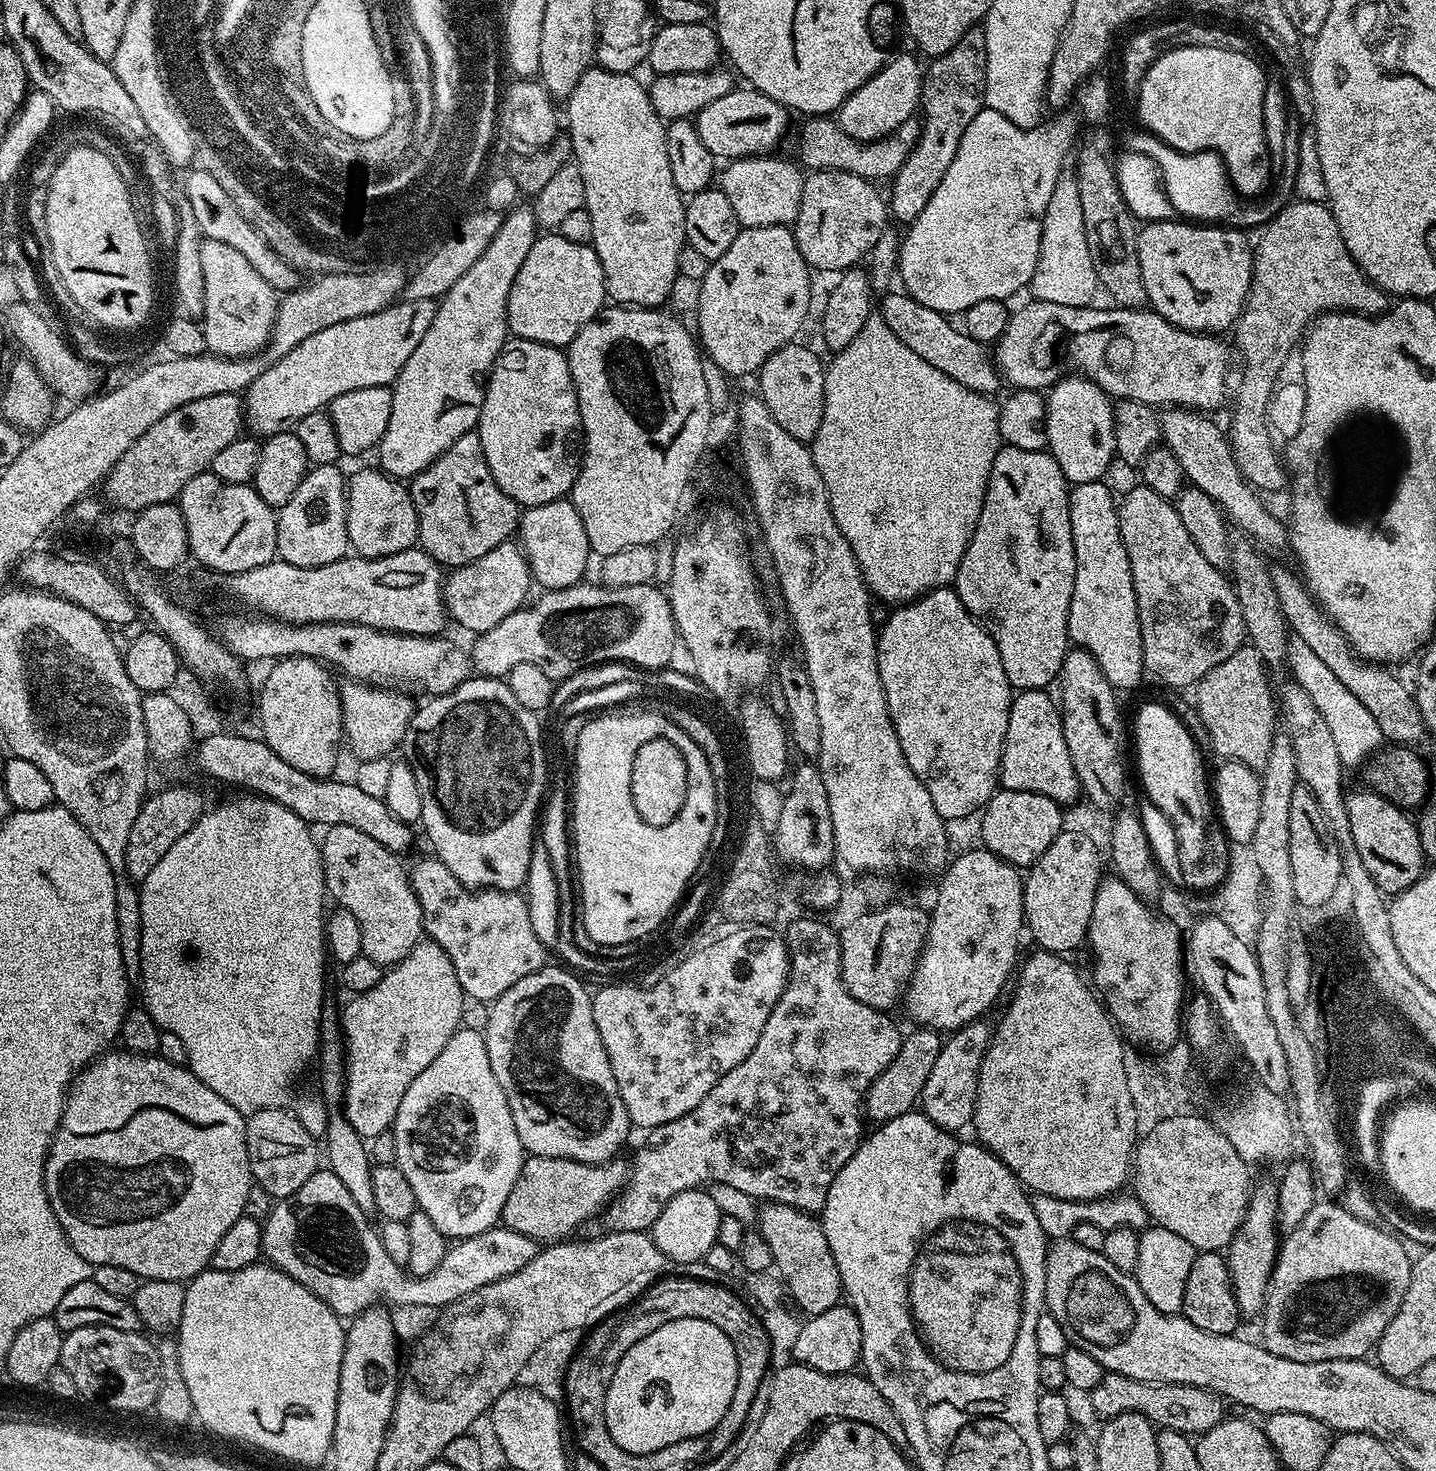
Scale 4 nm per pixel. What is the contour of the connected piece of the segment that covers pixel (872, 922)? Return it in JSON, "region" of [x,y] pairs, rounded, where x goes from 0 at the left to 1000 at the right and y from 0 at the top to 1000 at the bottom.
{"region":[[[618,615],[616,617],[610,617],[608,620],[600,619],[591,629],[586,630],[585,638],[585,661],[589,673],[597,681],[607,685],[621,687],[624,682],[627,682],[632,671],[632,666],[638,658],[638,654],[643,646],[643,639],[646,636],[647,621],[635,615]]]}

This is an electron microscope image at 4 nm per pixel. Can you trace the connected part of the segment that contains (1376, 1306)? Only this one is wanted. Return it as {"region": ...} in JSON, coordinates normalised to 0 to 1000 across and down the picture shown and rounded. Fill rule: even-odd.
{"region":[[[930,817],[930,818],[916,818],[912,823],[912,825],[909,825],[909,828],[907,828],[907,831],[904,831],[903,835],[893,841],[889,852],[889,860],[886,862],[886,872],[883,874],[883,881],[880,883],[879,890],[879,895],[880,895],[879,913],[880,916],[884,918],[884,920],[890,920],[890,923],[898,923],[901,926],[946,925],[952,923],[953,921],[952,919],[955,916],[956,918],[960,914],[961,908],[965,904],[965,901],[968,901],[971,893],[974,893],[974,891],[979,882],[979,877],[982,874],[984,855],[981,854],[977,845],[978,846],[978,844],[974,840],[967,837],[966,834],[943,827],[933,817]]]}

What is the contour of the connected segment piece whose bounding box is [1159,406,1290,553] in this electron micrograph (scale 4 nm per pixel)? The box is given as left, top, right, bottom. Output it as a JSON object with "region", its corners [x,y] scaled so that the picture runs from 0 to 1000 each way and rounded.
{"region":[[[811,277],[807,281],[810,304],[815,306],[818,311],[820,311],[827,328],[845,339],[845,341],[852,346],[853,351],[881,376],[891,375],[893,373],[895,375],[898,370],[898,362],[895,354],[893,356],[877,341],[878,335],[870,329],[862,318],[856,297],[853,294],[852,296],[849,290],[838,283],[841,282],[836,279]]]}

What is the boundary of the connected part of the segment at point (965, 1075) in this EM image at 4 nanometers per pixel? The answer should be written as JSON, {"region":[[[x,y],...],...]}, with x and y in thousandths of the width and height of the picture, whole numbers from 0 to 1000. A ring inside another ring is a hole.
{"region":[[[683,692],[665,700],[655,709],[653,722],[650,722],[650,725],[645,733],[645,738],[642,738],[640,755],[643,756],[645,760],[648,760],[648,763],[664,771],[668,770],[669,769],[668,767],[673,768],[677,763],[684,719],[687,717],[688,709],[691,708],[692,703],[692,700],[689,696],[688,699],[687,694],[687,693]]]}

